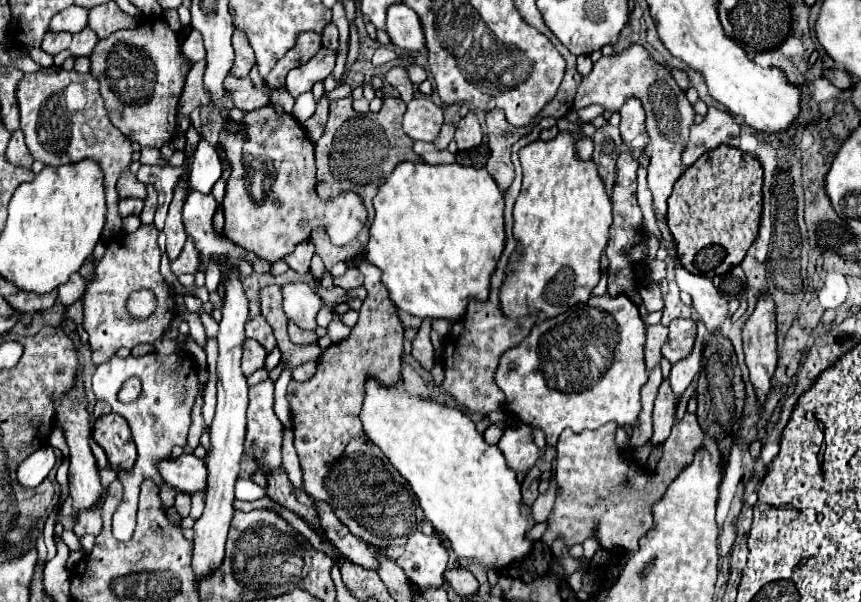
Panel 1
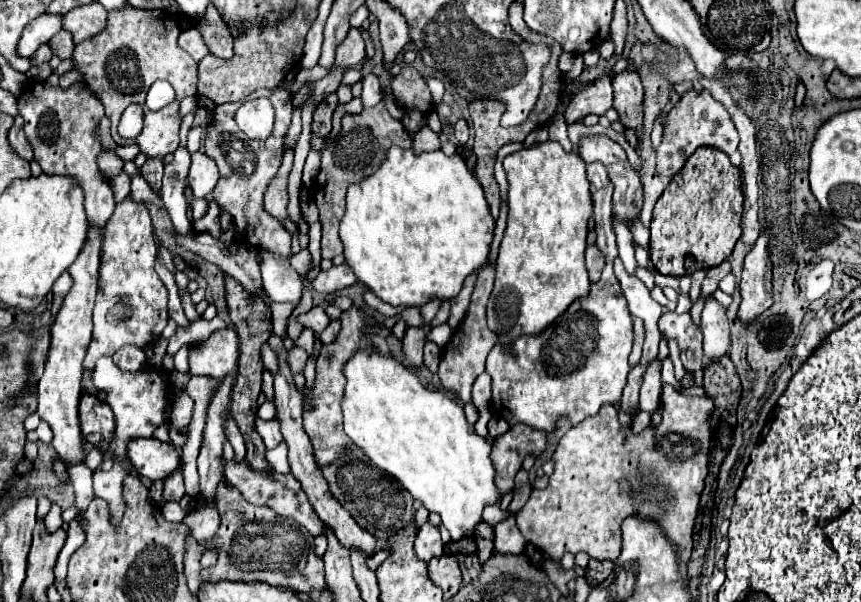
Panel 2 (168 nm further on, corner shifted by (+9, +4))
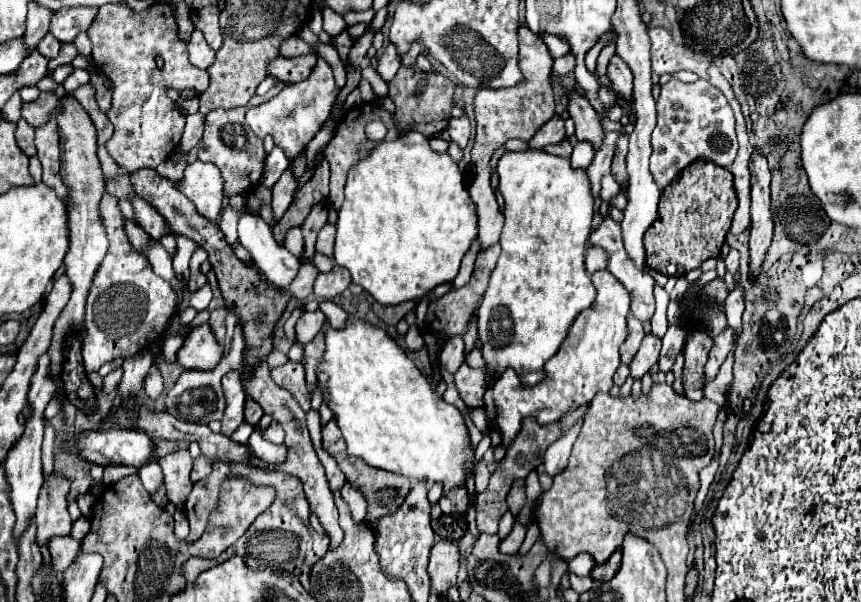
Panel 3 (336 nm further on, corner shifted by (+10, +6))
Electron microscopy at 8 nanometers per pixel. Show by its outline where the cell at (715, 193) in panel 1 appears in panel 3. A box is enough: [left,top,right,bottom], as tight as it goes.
[645,160,737,274]

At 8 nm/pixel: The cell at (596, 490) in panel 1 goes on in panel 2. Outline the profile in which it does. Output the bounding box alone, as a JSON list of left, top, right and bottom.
[516,384,714,562]

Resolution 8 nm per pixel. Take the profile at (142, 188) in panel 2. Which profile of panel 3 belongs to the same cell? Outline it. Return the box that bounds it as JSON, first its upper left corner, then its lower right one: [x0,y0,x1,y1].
[98,146,119,178]

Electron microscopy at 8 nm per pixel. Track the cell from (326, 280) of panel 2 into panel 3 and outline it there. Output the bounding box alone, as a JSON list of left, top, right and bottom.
[315,266,351,300]

